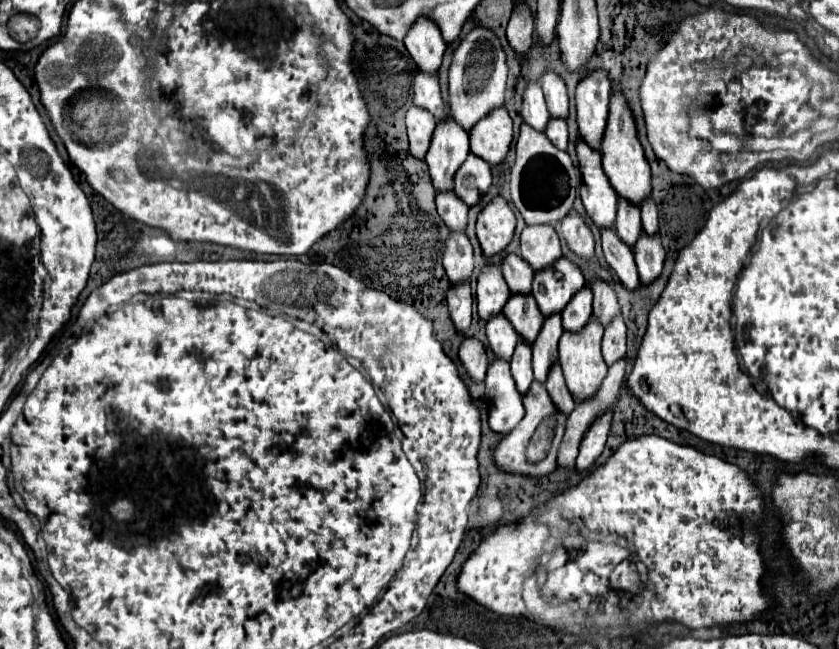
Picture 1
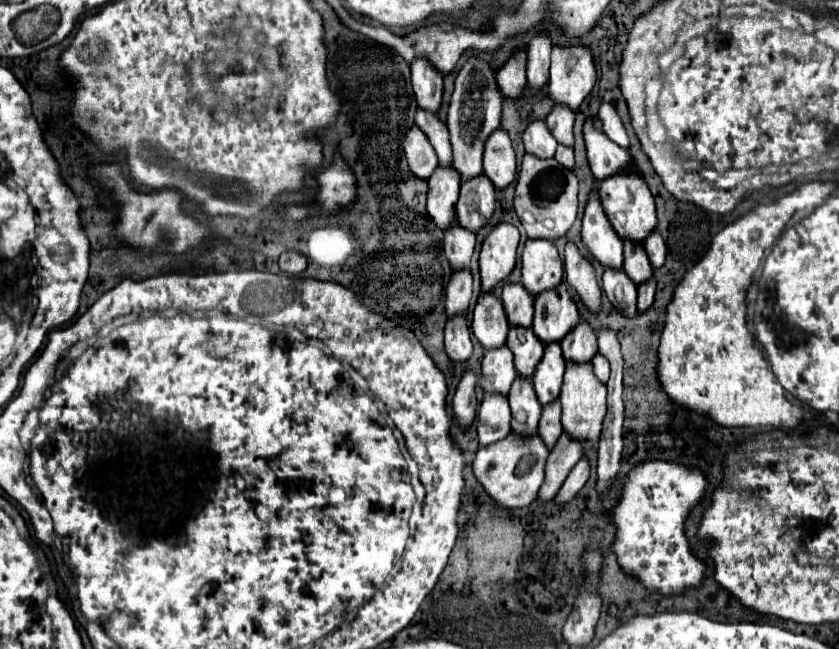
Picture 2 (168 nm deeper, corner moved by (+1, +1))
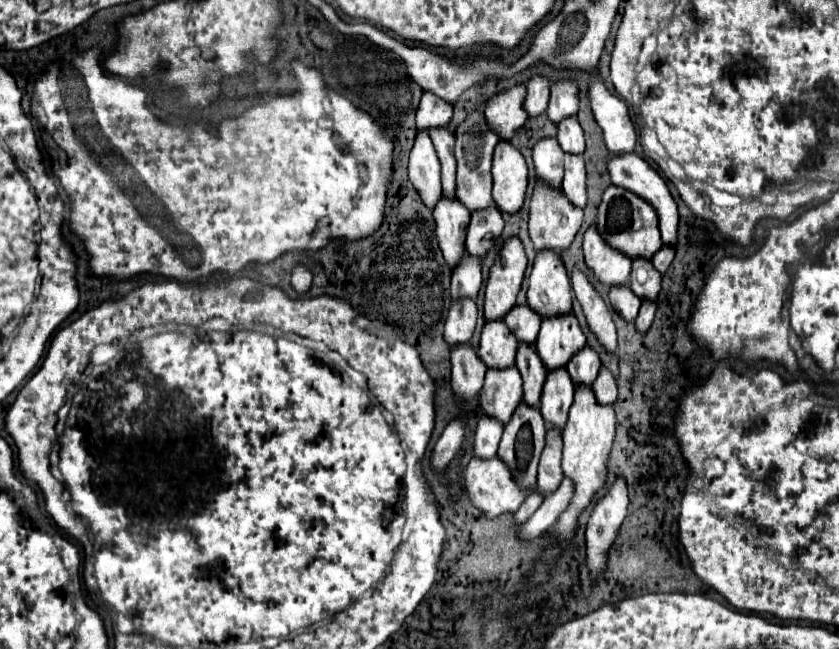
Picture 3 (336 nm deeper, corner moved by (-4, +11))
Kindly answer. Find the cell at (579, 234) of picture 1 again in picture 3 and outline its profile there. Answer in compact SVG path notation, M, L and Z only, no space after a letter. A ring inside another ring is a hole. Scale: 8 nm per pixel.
M578 268L572 270L572 288L578 302L582 304L590 330L598 336L608 354L616 354L616 326L612 322L610 308L606 306L598 290L592 286L590 278Z

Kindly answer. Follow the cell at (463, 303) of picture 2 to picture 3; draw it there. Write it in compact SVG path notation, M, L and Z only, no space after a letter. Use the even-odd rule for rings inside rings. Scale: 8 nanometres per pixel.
M454 300L446 318L444 340L448 346L468 344L476 326L476 302L474 300Z

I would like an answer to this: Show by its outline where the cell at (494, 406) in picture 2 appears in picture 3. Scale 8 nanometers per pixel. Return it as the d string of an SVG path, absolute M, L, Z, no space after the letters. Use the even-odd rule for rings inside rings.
M480 416L474 434L474 456L478 458L496 456L502 432L504 432L504 424L498 424L498 420L490 420L490 416Z

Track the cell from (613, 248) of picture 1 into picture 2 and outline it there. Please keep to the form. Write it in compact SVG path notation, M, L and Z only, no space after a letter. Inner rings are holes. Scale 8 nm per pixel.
M607 270L603 274L603 290L609 302L627 318L637 314L637 286L629 282L629 276L623 270Z

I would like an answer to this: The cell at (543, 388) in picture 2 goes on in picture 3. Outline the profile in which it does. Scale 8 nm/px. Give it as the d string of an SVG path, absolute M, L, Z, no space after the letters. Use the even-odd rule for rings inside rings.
M562 368L562 372L550 372L550 376L546 376L546 384L542 386L540 400L540 412L544 420L556 428L564 428L572 396L574 386L566 368Z

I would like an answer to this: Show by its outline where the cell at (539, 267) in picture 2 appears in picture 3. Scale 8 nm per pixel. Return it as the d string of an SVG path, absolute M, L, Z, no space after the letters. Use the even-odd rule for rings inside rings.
M536 252L530 272L528 306L542 318L572 310L572 284L558 252Z

